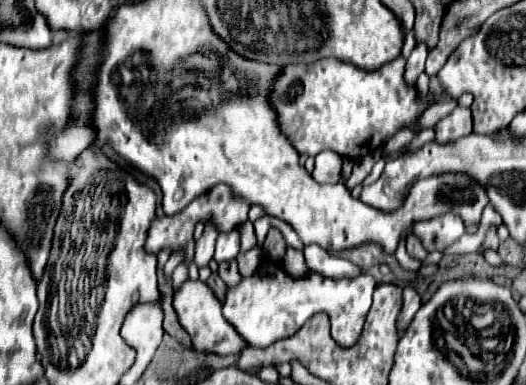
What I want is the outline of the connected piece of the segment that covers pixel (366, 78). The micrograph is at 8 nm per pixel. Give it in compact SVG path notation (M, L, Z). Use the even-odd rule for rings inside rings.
M334 57L318 59L312 65L302 65L302 63L286 65L278 73L278 79L274 79L272 83L274 91L270 91L270 97L268 97L270 105L278 115L278 127L282 135L290 141L290 145L300 155L312 155L312 157L316 157L324 149L330 149L340 153L342 157L358 159L378 149L390 135L394 135L396 129L400 129L402 125L410 125L428 107L426 101L416 101L416 89L404 83L404 77L402 77L404 65L406 65L404 57L396 57L394 61L382 65L378 71L362 71ZM296 115L302 119L298 129L292 127L292 119Z

